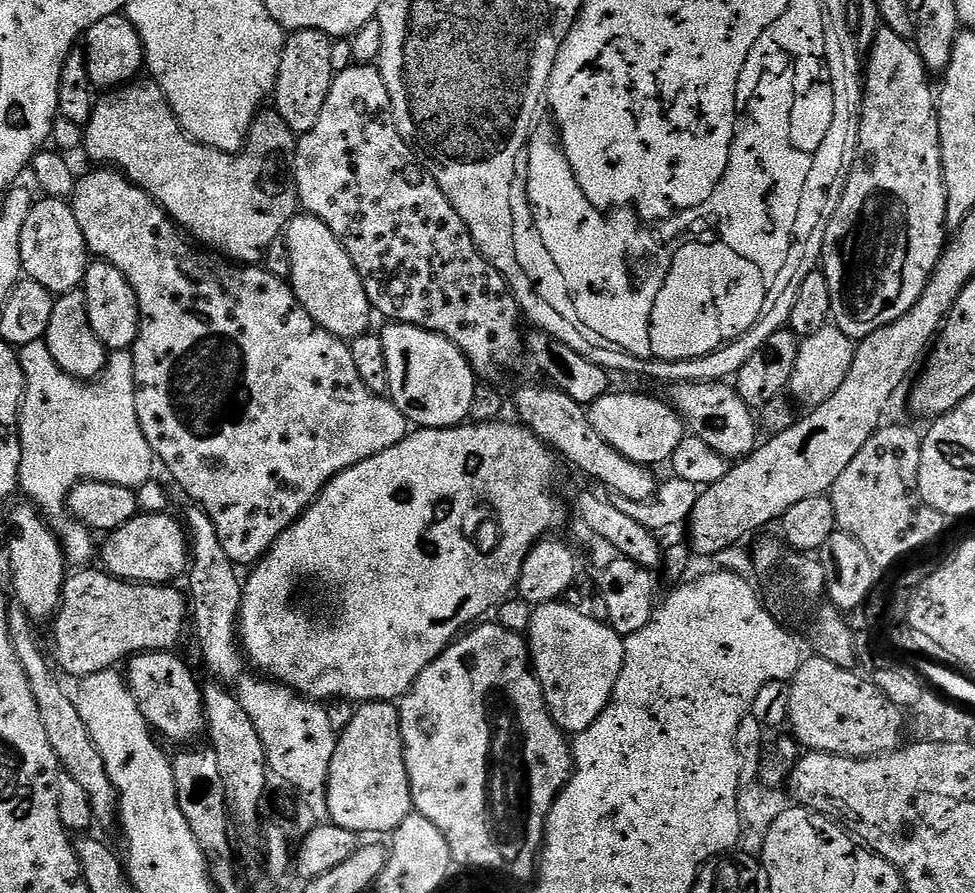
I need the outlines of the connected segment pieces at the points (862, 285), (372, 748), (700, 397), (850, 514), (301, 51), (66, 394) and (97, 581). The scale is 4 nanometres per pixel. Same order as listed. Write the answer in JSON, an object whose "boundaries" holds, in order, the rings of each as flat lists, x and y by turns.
{"boundaries":[[[886,27,877,32,866,60,858,113,859,141,820,248,822,271,830,286,831,323,856,342,902,318,918,302,946,247,940,122,934,88,928,85,930,73,915,47]],[[365,701,341,729,327,778,331,823,363,834,392,834,413,813,405,766,399,707,391,701]],[[702,380,699,382,676,382,666,393,666,399,676,413,680,422,691,435,702,438,713,450,718,450,729,462,744,459,758,446,758,420,753,409,741,396,736,393,735,387,728,382]],[[885,423,872,435,870,442,866,442,866,446,858,450,856,457,850,461,850,466,846,466,842,474,838,474,838,482,834,482,830,493,837,529,862,542,862,550,866,550,868,557,880,570,890,567,895,560,902,559,915,548,926,547,931,540,938,539,944,532,946,517,920,497,918,466,921,439,919,431,916,433,904,424]],[[318,30,292,32,284,41,282,62,276,75,274,107,278,114,282,114,282,122,286,122,294,133,308,132,314,122,318,122,322,106,326,106,326,94,330,94,334,75,330,66,332,45,333,41,327,34]],[[35,340,23,345,19,349,18,355,20,365,24,371,24,400,20,404,20,449,22,450,22,458,20,459,20,482,18,488,21,493,25,492,28,495,25,497,35,504,45,517,53,518,52,516,65,515,70,490,73,486,82,483,84,480,101,480,111,484,121,484,135,490,140,485,146,483,147,480,153,479,152,464,154,465,154,457,152,455,152,448,142,434,142,426,138,422,138,414,136,413,136,379,134,378,134,358,131,351,112,352,108,358,108,365,91,382,75,380,73,376,63,372,58,366,58,362,54,362,54,358,43,340]],[[84,566,76,573,69,575,64,581,64,589,60,595,60,608,56,611,54,619,51,621,52,627,52,652,50,648,50,656,54,661,55,667,59,669,65,677,76,676,75,678,83,678,90,674,98,674,99,672,107,672,117,667,116,663,127,661,133,656,139,656,141,652,170,652,177,646,176,643,184,636,184,624,189,623,190,620,190,601,183,591,180,592,176,586,169,586,167,584,134,584,131,580,118,580,108,575,107,572,101,570,99,567]]]}

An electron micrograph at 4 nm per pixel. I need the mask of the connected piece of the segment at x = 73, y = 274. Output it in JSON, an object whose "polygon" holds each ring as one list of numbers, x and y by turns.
{"polygon":[[64,198,37,199,20,235,20,266,23,275,38,282,38,286,46,286,50,293,73,292,83,285,89,263,90,253,82,238,82,226,78,226,78,218,74,218,71,203]]}

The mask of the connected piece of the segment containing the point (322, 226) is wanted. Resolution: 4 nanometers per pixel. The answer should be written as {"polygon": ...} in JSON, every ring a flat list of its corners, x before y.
{"polygon":[[298,214,288,223,286,239,292,263,292,293,306,314,310,314,322,330,342,341,351,342,365,335,371,329,368,327,372,324,374,309,366,298,358,270,354,270,354,262,350,262,350,254,346,254,342,242,330,234,330,226,313,216]]}

